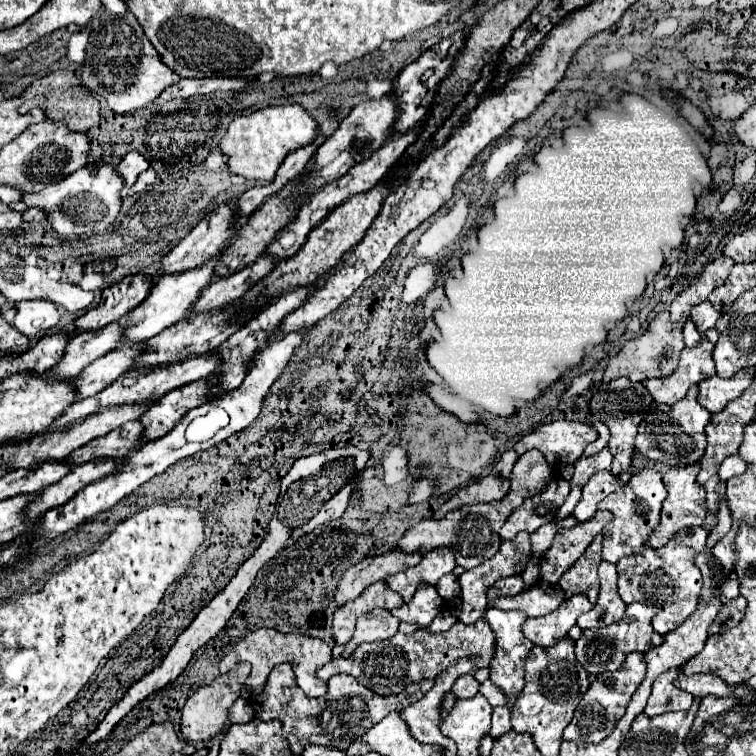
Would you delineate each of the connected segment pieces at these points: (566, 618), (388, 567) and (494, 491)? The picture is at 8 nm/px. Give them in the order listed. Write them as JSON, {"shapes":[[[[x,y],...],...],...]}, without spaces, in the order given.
{"shapes":[[[[571,595],[557,607],[557,611],[543,617],[527,619],[523,623],[523,633],[535,645],[551,647],[553,643],[557,643],[567,635],[567,631],[575,625],[581,613],[591,609],[593,609],[593,603],[585,595]]],[[[387,551],[379,557],[367,557],[341,577],[339,589],[337,589],[337,605],[345,605],[351,599],[357,599],[369,585],[383,581],[399,571],[405,571],[409,567],[415,567],[421,561],[421,553],[413,551],[411,555],[405,551]]],[[[513,449],[505,451],[499,459],[499,463],[493,467],[493,473],[485,479],[479,479],[471,483],[469,487],[461,489],[457,495],[453,495],[449,501],[445,501],[439,511],[433,515],[435,519],[445,517],[445,513],[455,511],[461,505],[473,505],[473,503],[491,503],[499,501],[509,493],[509,477],[511,469],[517,463],[517,453]]]]}

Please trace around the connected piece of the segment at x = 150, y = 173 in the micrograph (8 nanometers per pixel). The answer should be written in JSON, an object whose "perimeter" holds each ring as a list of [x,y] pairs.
{"perimeter":[[[150,167],[147,169],[147,171],[144,171],[139,175],[137,178],[137,181],[134,183],[134,185],[130,188],[130,194],[133,195],[135,193],[145,193],[150,186],[155,182],[156,180],[156,173]]]}

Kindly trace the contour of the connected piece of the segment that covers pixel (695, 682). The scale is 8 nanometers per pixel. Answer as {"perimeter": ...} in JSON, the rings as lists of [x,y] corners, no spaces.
{"perimeter":[[[679,675],[679,679],[675,679],[675,685],[691,695],[717,695],[717,697],[725,697],[725,695],[737,695],[737,697],[745,697],[745,695],[753,695],[755,691],[749,687],[725,687],[725,683],[721,683],[721,679],[717,679],[717,675]]]}

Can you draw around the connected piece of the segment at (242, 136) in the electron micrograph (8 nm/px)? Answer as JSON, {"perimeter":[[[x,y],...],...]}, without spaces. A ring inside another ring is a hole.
{"perimeter":[[[293,103],[293,105],[265,107],[259,109],[257,113],[235,117],[219,147],[229,157],[231,173],[271,183],[283,159],[291,151],[313,143],[317,139],[317,133],[319,133],[319,123],[311,119],[301,105]]]}

